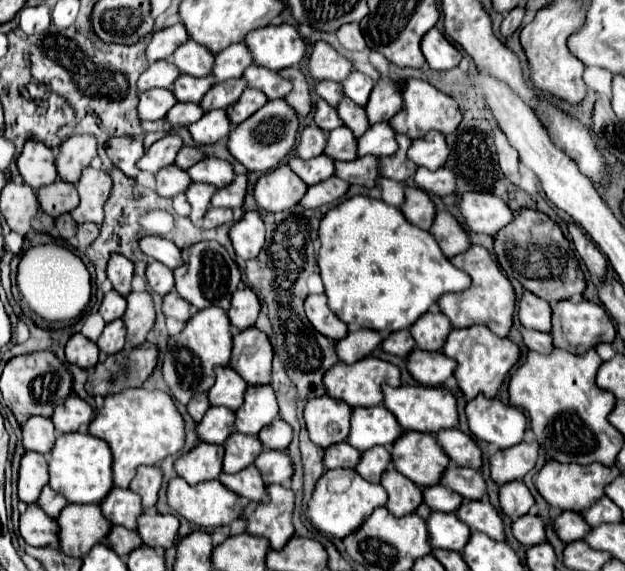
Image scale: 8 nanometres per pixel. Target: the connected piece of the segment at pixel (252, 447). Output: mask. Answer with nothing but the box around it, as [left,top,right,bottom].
[223,433,261,473]

